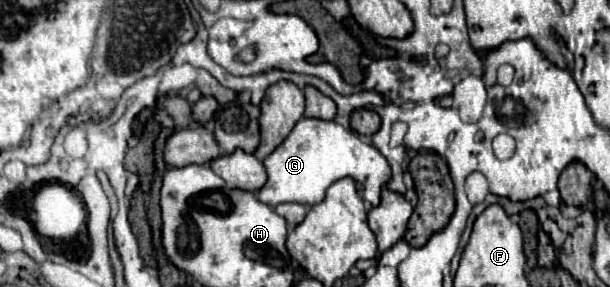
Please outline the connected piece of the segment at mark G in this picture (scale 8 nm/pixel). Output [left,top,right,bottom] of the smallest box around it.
[257,118,391,206]

